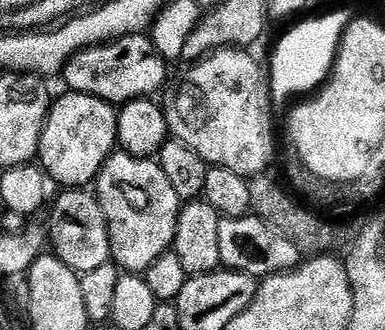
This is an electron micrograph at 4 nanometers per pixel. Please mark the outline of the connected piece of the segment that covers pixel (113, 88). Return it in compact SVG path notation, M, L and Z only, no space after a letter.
M131 32L112 42L78 51L62 69L60 78L66 81L67 91L96 96L111 104L125 104L154 96L166 82L166 67L168 61L153 38L142 32Z

